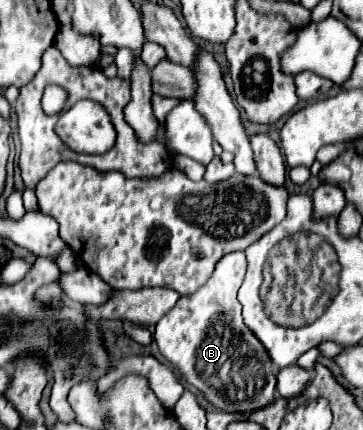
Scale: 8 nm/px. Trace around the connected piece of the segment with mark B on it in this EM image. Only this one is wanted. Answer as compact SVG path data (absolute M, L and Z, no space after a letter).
M228 253L224 255L212 273L212 277L190 297L180 297L178 303L156 323L156 345L164 359L168 359L180 375L194 385L208 403L228 413L252 413L268 403L274 403L276 375L272 373L272 361L264 349L264 345L254 337L252 331L242 321L242 307L236 299L236 293L246 275L246 255L244 253Z

